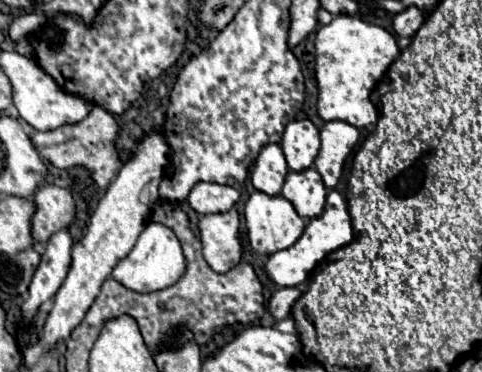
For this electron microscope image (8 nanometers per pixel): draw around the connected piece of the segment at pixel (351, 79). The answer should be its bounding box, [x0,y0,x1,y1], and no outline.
[315,16,399,130]

